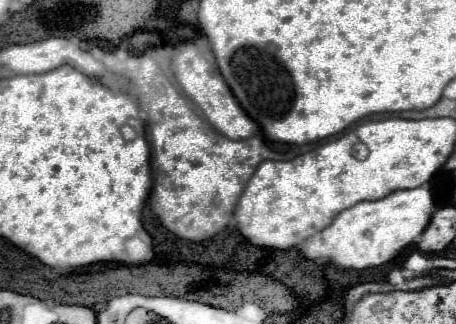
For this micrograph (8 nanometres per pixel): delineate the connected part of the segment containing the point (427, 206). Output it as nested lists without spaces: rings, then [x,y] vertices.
[[[426,187],[400,189],[378,201],[362,201],[342,211],[324,231],[316,233],[300,245],[304,257],[319,264],[336,263],[342,269],[370,269],[380,267],[408,245],[412,245],[428,227],[436,211],[434,193]]]

